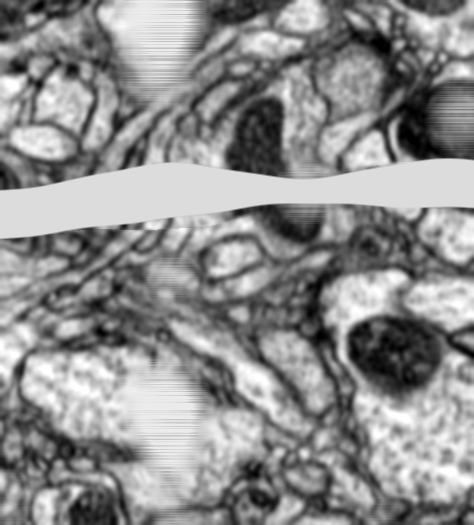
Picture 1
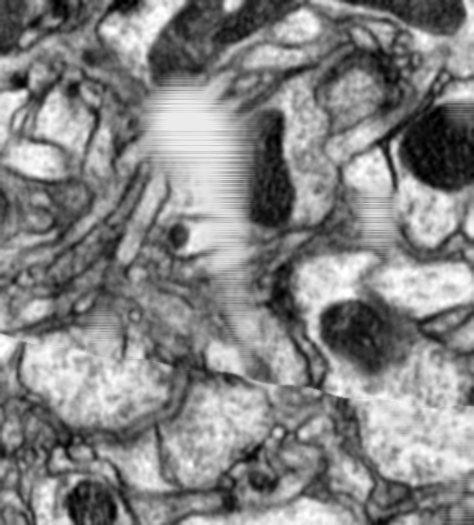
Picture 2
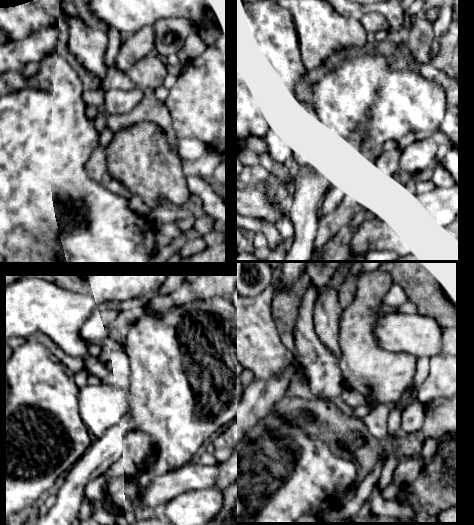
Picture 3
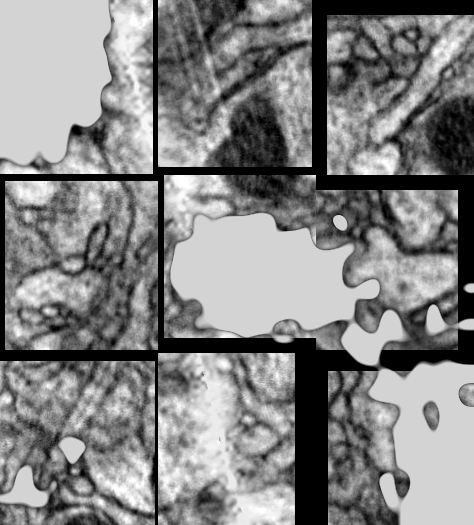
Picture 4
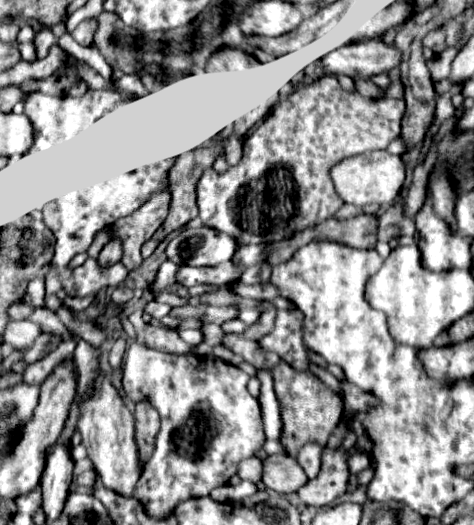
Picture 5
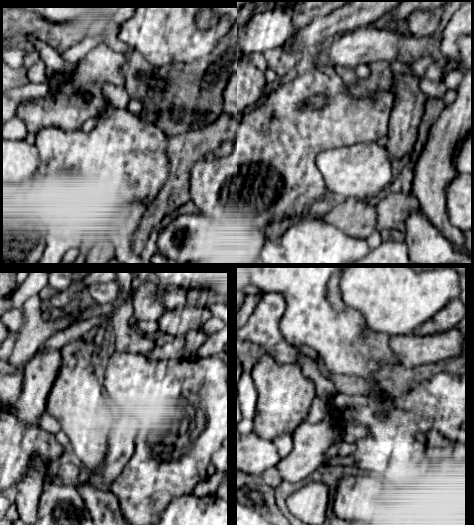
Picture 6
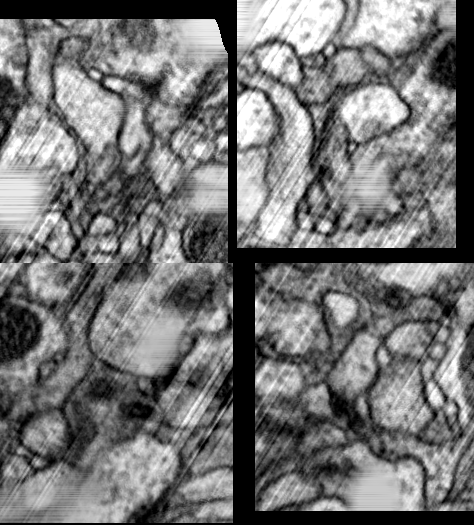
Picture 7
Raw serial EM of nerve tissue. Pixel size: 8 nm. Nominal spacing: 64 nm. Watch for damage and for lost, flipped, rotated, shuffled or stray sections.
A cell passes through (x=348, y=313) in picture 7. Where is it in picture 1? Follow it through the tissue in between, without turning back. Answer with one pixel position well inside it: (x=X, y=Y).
(x=429, y=418)

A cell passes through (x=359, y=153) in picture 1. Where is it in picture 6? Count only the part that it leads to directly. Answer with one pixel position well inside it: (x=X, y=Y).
(x=358, y=171)

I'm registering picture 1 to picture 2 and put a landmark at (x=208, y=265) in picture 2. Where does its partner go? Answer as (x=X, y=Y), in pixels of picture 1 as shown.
(x=237, y=287)

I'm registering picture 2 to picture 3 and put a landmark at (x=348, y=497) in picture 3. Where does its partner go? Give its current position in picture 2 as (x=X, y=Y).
(x=111, y=0)

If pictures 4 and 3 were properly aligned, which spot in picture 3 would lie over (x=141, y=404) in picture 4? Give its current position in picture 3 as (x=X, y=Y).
(x=320, y=105)

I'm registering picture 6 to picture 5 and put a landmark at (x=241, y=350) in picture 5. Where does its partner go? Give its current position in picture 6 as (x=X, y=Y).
(x=222, y=347)

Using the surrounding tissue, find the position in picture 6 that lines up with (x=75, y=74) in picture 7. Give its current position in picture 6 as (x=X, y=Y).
(x=82, y=443)

